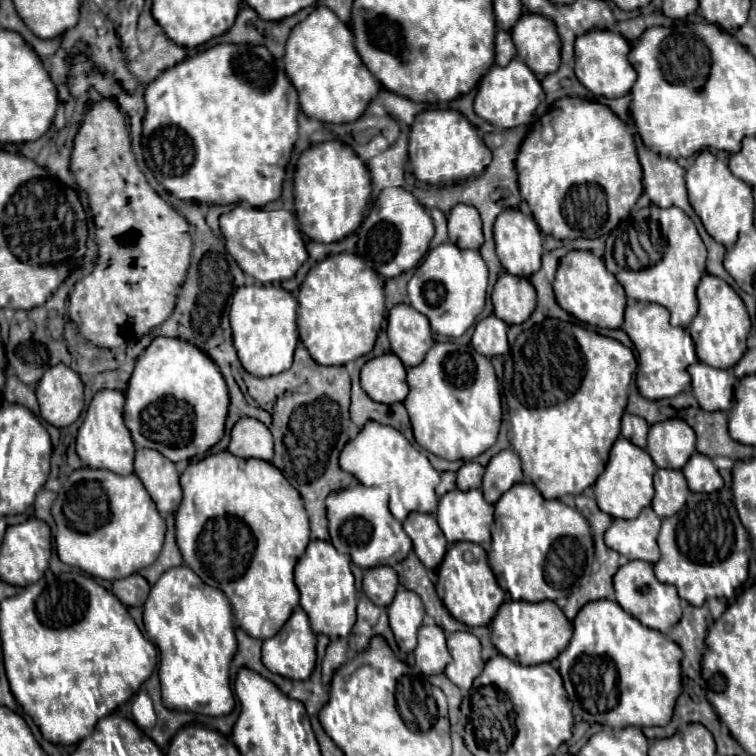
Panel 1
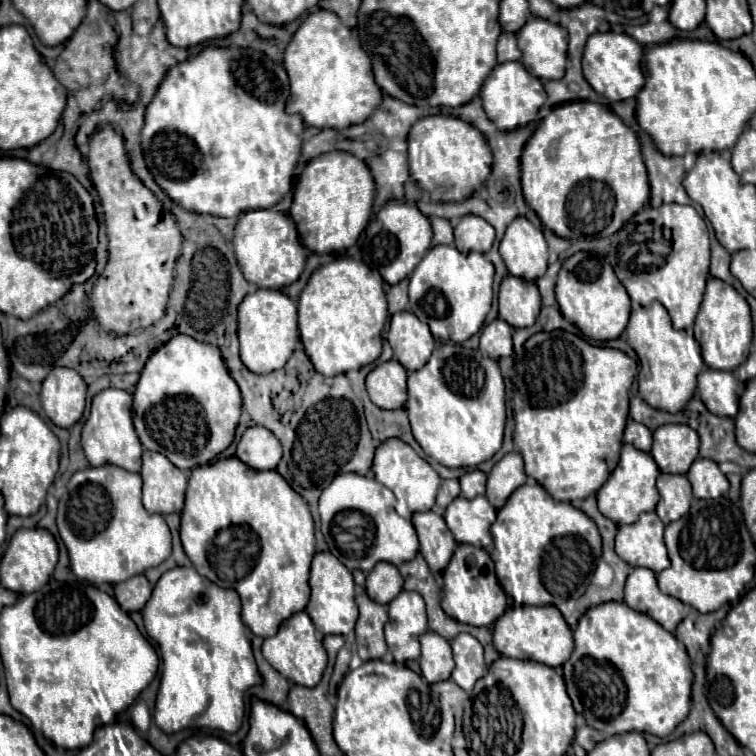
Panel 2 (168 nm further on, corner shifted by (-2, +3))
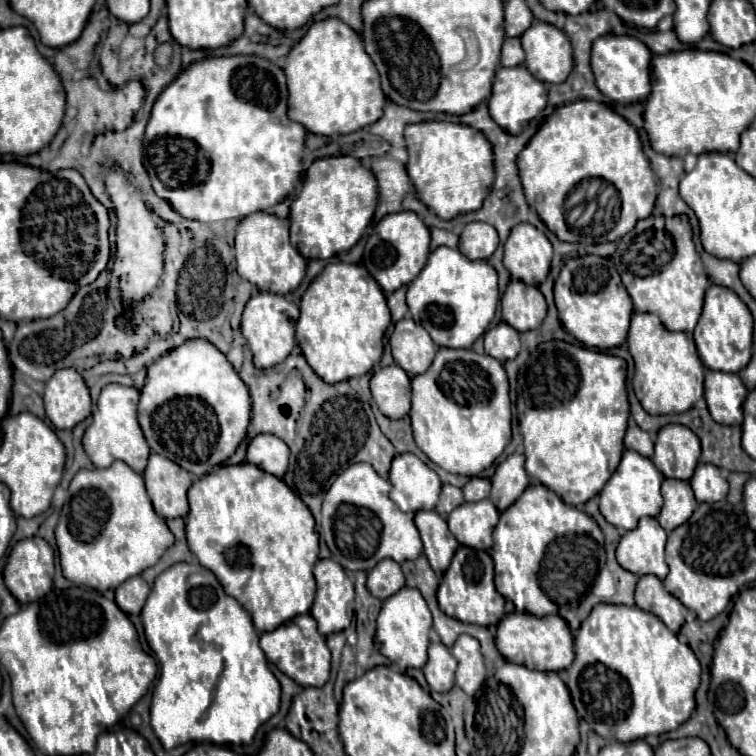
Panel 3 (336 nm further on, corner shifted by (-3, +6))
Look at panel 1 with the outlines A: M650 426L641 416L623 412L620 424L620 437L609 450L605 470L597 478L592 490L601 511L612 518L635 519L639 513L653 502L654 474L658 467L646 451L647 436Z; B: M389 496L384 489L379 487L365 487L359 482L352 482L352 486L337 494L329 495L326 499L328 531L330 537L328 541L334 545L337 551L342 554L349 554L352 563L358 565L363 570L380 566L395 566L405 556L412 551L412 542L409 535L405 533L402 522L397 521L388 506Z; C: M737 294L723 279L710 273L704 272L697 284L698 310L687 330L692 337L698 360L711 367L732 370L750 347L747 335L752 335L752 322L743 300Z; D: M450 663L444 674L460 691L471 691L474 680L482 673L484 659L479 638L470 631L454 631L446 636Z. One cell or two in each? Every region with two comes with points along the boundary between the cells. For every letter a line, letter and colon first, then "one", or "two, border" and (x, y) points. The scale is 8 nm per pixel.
A: two, border (620, 436), (624, 436), (631, 442), (645, 448)
B: one
C: one
D: one

